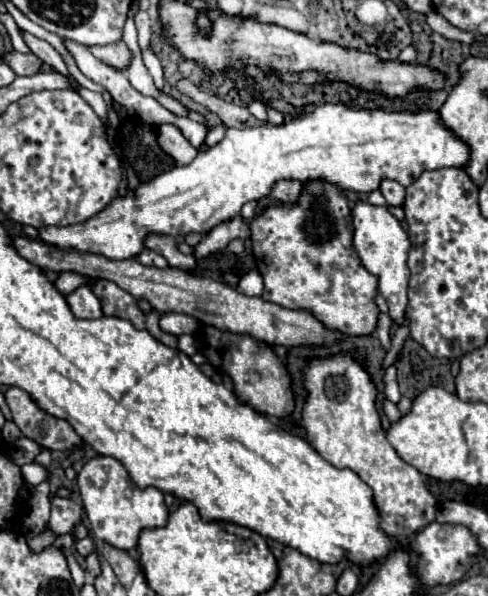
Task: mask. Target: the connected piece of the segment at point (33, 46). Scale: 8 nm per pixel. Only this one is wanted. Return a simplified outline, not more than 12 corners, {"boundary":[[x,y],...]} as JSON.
{"boundary":[[20,32],[38,58],[68,74],[62,56],[46,40]]}

